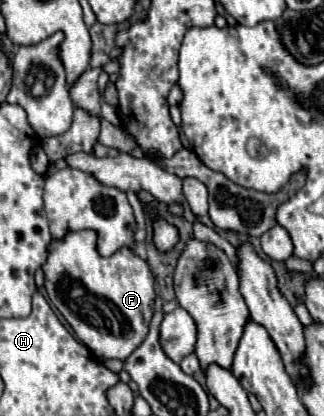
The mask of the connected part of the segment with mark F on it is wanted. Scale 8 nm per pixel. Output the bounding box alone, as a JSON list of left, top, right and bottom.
[43,230,157,360]

